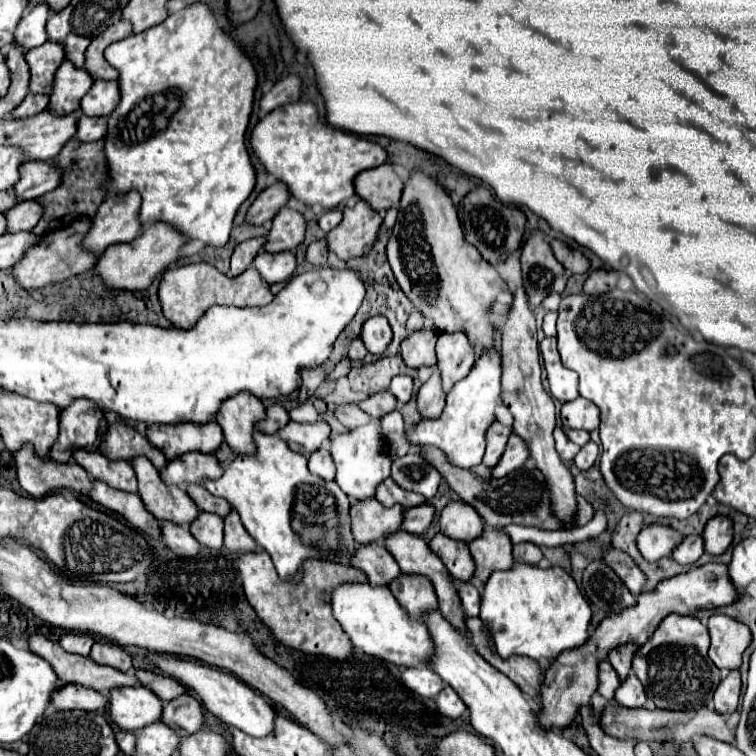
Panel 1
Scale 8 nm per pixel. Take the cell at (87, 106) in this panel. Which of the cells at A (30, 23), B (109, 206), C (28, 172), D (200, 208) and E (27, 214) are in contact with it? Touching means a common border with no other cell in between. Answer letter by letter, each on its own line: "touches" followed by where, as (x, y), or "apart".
A: apart
B: apart
C: apart
D: touches (119, 99)
E: apart

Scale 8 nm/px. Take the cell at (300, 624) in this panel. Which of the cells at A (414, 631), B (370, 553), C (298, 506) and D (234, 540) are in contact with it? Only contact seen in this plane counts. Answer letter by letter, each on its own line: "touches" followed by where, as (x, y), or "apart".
A: touches (333, 614)
B: touches (360, 570)
C: touches (302, 565)
D: touches (248, 551)

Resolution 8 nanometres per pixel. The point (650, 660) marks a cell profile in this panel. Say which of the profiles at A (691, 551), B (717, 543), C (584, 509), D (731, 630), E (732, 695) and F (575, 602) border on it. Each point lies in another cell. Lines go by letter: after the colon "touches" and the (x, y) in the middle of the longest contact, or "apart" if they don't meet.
A: apart
B: apart
C: apart
D: touches (708, 648)
E: touches (714, 691)
F: apart

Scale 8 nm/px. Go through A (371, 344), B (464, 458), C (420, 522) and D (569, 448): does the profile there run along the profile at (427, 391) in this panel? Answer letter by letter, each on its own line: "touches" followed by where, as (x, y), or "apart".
A: apart
B: touches (441, 412)
C: apart
D: apart

